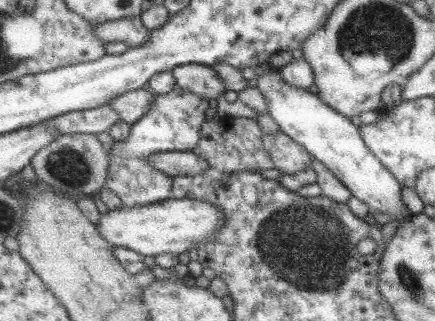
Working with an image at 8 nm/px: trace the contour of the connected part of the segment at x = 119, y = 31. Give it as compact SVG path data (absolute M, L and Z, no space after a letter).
M140 16L96 24L94 29L98 39L105 44L121 41L133 48L147 44L152 35L152 30L143 24Z

